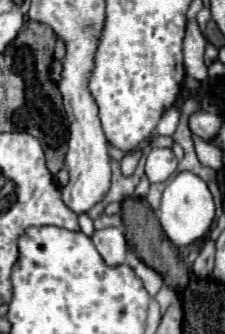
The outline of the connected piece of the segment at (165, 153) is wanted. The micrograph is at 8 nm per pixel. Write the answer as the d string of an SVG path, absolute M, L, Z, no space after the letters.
M152 147L152 151L146 157L146 175L150 183L162 183L176 171L176 157L172 149L160 149Z

